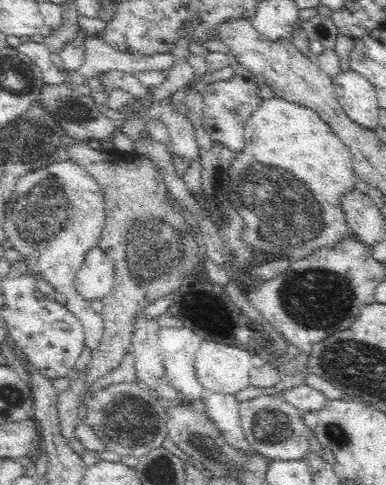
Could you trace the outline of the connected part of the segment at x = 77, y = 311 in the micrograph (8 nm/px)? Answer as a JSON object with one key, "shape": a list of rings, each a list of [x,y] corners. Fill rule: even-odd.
{"shape":[[[68,160],[28,171],[18,179],[14,193],[15,198],[6,205],[6,217],[3,222],[6,239],[10,240],[13,248],[22,254],[31,272],[40,272],[44,280],[52,284],[53,290],[63,294],[65,307],[73,312],[83,324],[85,346],[93,351],[100,346],[103,337],[103,316],[90,307],[89,300],[80,296],[75,287],[75,278],[76,273],[84,263],[86,252],[91,248],[96,248],[102,226],[104,226],[105,210],[102,189],[88,173]]]}

